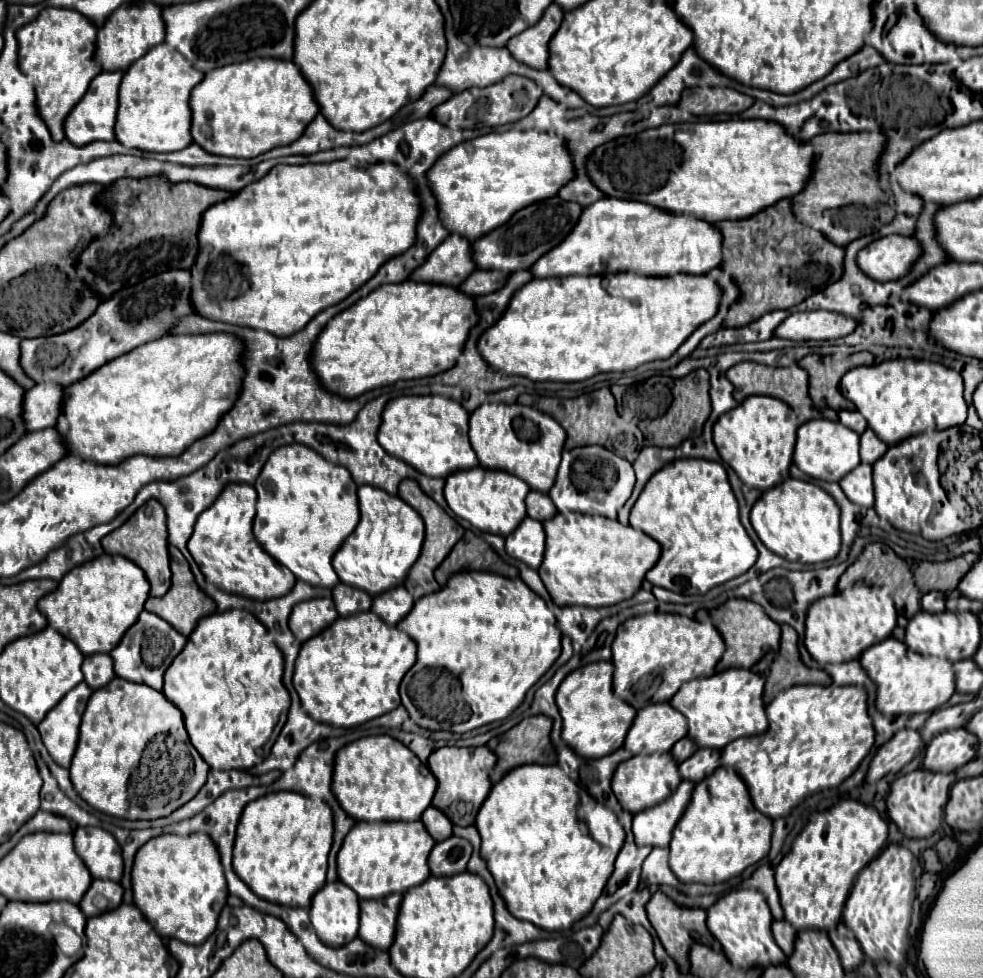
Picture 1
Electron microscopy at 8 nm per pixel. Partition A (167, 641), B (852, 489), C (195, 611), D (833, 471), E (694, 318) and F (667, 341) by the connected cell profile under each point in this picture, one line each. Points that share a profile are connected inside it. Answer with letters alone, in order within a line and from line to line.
A
B
C
D
E F

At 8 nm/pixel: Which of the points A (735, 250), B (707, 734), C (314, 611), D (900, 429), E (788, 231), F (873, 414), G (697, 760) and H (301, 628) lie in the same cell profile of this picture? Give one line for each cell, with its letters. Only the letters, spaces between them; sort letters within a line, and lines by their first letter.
A E
B
C H
D F
G

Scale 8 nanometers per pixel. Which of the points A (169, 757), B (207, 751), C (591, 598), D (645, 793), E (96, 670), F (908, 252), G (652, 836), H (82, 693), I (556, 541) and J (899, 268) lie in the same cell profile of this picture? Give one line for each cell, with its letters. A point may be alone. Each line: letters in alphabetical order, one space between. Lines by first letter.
A
B
C I
D
E
F J
G
H

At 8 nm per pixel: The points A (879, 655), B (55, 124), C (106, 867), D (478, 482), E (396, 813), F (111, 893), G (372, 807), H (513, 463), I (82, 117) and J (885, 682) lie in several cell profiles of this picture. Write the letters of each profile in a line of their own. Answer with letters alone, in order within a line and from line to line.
A J
B
C
D
E G
F
H
I

